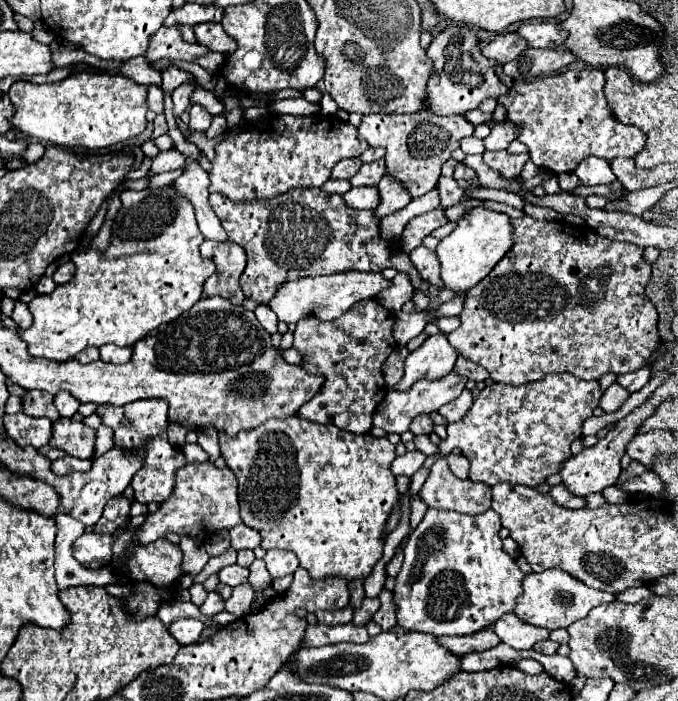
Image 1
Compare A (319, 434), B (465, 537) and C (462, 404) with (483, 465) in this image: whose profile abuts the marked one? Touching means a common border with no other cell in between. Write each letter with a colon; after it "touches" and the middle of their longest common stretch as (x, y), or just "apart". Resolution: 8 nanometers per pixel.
A: apart
B: apart
C: touches (464, 416)

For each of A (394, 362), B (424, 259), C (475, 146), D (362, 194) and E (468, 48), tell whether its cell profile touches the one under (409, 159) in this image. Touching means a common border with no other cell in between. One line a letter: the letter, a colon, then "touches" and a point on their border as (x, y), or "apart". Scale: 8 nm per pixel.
A: apart
B: apart
C: touches (462, 138)
D: apart
E: touches (443, 115)

